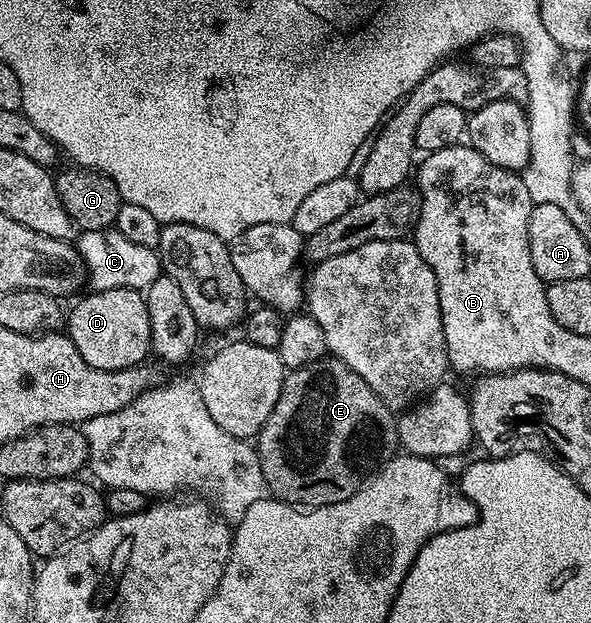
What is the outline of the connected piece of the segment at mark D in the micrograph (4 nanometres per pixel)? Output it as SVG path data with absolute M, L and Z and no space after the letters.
M104 288L91 291L91 296L86 296L74 309L69 309L68 319L64 328L70 341L80 350L80 358L88 362L88 366L99 368L105 372L119 372L125 368L137 368L143 363L147 355L151 355L150 346L150 319L145 295L137 288Z

